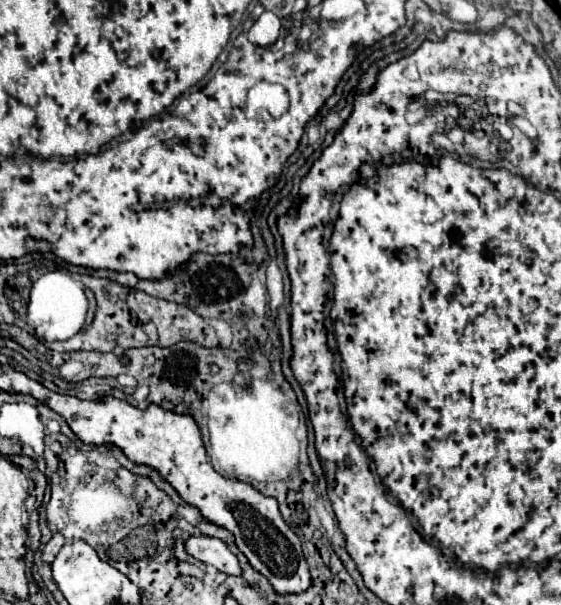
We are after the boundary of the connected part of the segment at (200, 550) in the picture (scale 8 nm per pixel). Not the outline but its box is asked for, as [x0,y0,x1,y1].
[185,536,241,574]

